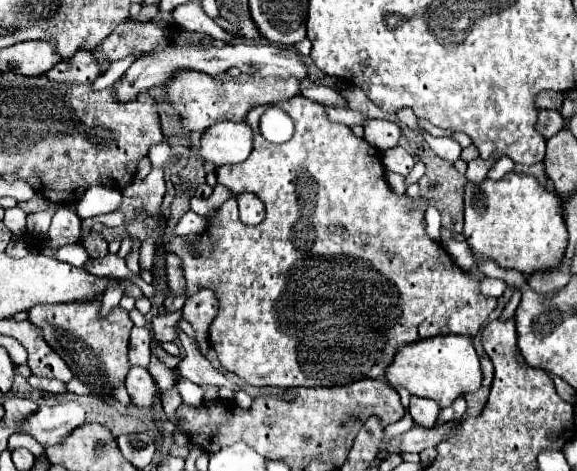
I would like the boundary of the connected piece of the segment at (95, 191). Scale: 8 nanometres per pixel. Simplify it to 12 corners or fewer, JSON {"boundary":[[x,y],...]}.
{"boundary":[[93,185],[77,203],[81,219],[113,213],[121,191]]}

